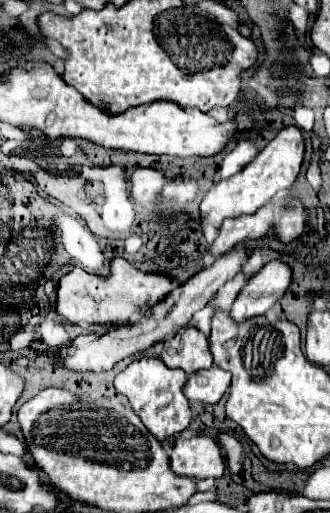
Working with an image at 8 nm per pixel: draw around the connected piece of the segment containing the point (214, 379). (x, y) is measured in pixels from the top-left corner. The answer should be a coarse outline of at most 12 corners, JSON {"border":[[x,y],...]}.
{"border":[[199,370],[183,386],[189,400],[215,404],[227,392],[231,372]]}

